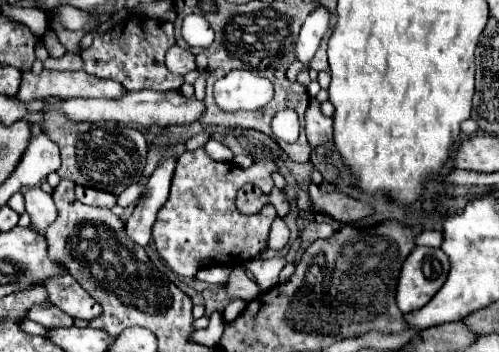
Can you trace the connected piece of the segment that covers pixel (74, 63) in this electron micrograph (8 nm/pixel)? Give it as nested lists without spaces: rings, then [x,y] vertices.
[[[66,53],[64,57],[60,59],[46,59],[44,61],[44,67],[50,67],[50,69],[58,69],[58,71],[64,71],[64,69],[82,69],[82,61],[80,61],[80,55],[76,53]]]

